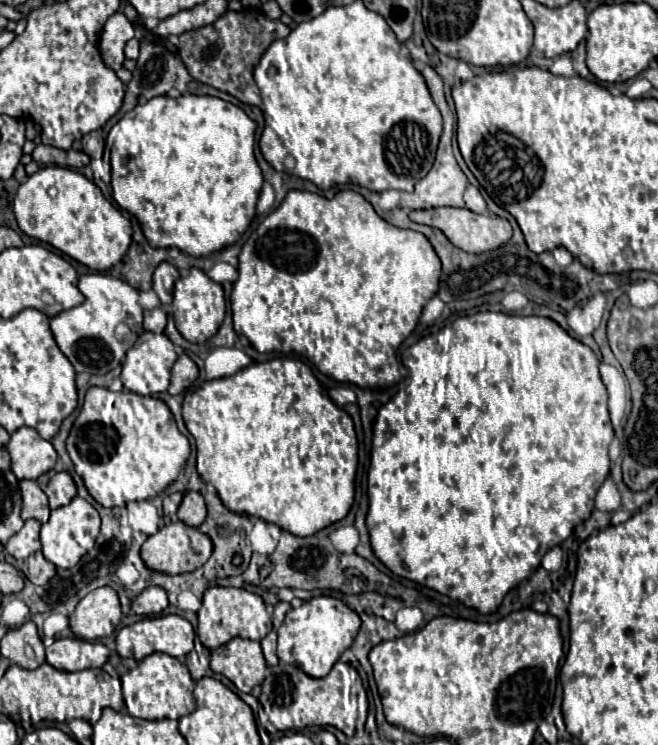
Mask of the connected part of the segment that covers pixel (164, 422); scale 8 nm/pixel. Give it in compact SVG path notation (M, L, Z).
M90 387L86 391L82 411L66 439L66 449L74 471L102 507L122 507L128 501L154 499L178 479L190 455L190 443L178 431L164 401L132 391L112 393L104 387Z

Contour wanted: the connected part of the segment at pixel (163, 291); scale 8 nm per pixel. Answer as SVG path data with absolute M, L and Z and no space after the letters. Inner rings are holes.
M160 263L156 269L154 269L154 275L152 275L152 289L156 291L160 303L164 307L168 307L172 303L172 291L174 291L174 281L180 277L178 269L170 263Z

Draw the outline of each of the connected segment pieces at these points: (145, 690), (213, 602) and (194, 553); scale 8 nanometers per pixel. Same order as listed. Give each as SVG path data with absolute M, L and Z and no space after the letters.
M152 653L146 659L138 661L138 667L122 675L122 693L126 711L132 717L142 719L180 719L196 709L194 701L194 679L190 677L188 667L166 653Z
M210 587L204 593L202 607L198 611L198 637L204 647L216 649L226 645L234 637L260 641L262 637L266 637L268 629L270 629L270 615L260 595L236 587Z
M182 521L164 525L156 535L152 535L152 537L146 539L146 543L142 545L142 551L140 551L142 561L146 563L148 569L170 573L170 575L190 573L190 571L202 567L208 561L210 553L212 553L212 541L210 541L210 537L204 535L202 531L194 529L194 527L188 527Z

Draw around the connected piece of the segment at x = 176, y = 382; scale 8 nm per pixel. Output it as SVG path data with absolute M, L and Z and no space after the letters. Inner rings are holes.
M180 355L172 367L172 379L170 379L170 387L168 393L170 395L178 395L182 391L186 391L194 381L198 379L198 367L196 363L188 357L188 355Z

